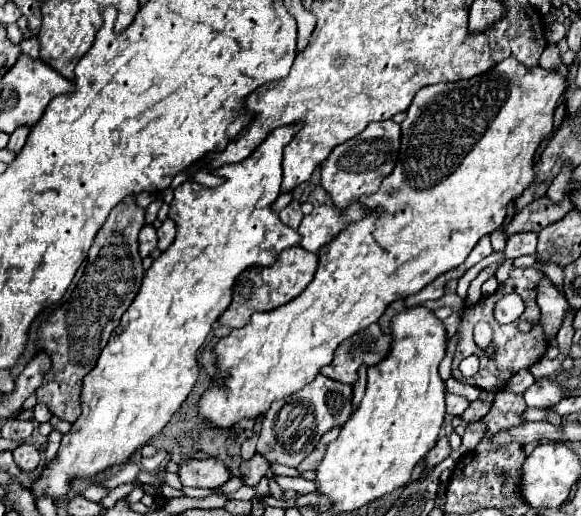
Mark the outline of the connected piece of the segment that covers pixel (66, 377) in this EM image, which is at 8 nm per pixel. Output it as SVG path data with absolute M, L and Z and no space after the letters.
M131 193L113 207L89 249L85 275L73 289L69 301L55 309L55 313L39 329L39 347L51 355L53 365L35 395L39 403L45 403L55 417L67 423L75 423L81 415L81 381L95 367L109 335L115 331L121 315L141 289L145 271L141 267L137 235L145 225L145 209L141 209L135 199L137 195Z

